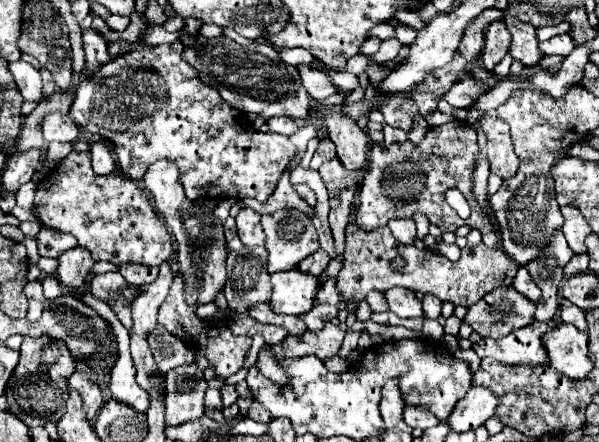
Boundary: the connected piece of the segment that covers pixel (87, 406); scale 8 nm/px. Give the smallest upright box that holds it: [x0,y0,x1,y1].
[68,372,104,422]

